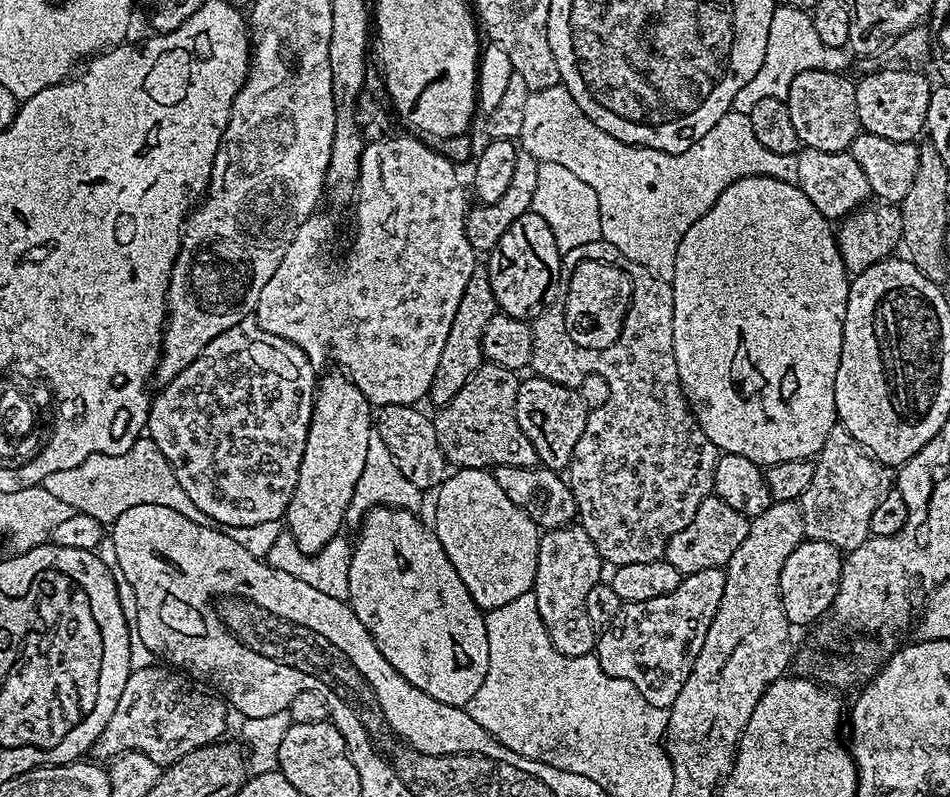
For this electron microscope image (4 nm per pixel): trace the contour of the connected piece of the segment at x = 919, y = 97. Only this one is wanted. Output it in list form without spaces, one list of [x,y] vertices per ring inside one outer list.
[[[900,66],[904,68],[884,68],[881,72],[872,72],[861,80],[855,81],[856,101],[858,102],[858,118],[861,129],[870,134],[878,134],[878,138],[890,138],[890,142],[912,142],[916,135],[923,133],[926,128],[926,110],[930,106],[930,94],[933,85],[922,73],[916,72],[915,67]]]

